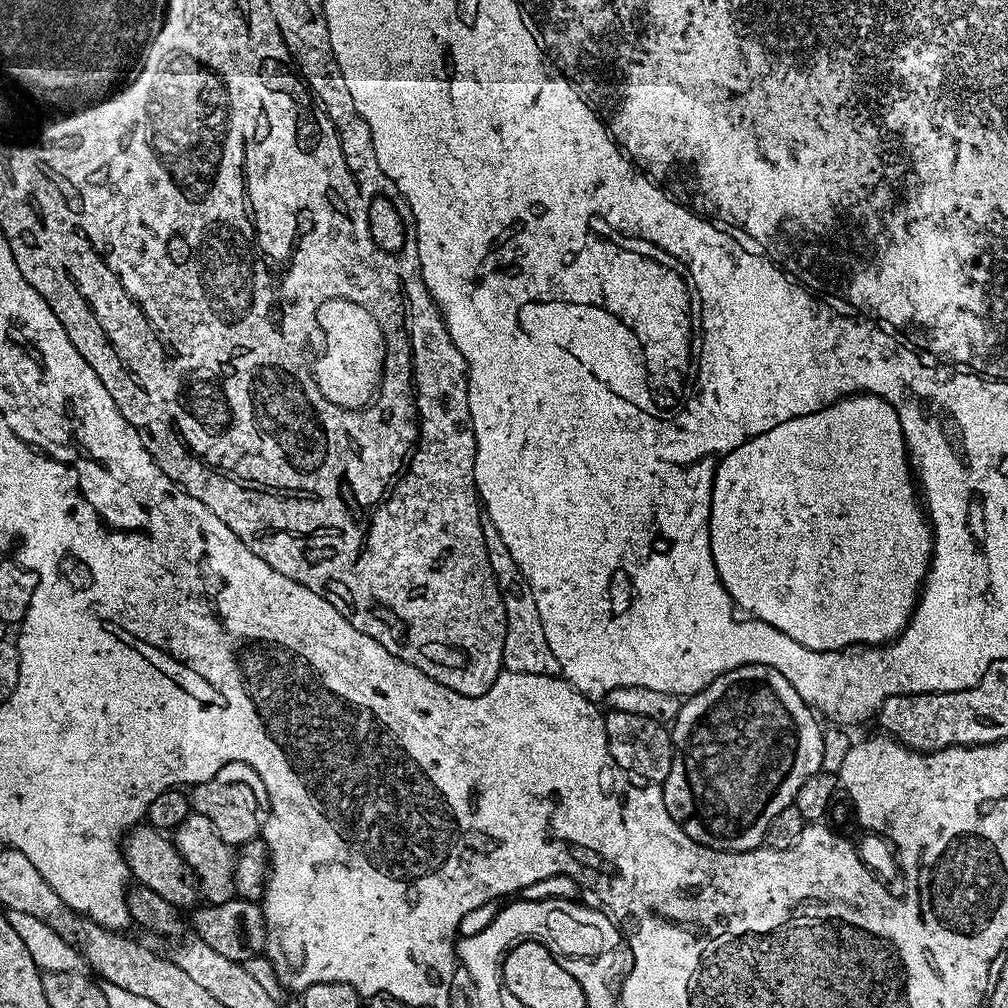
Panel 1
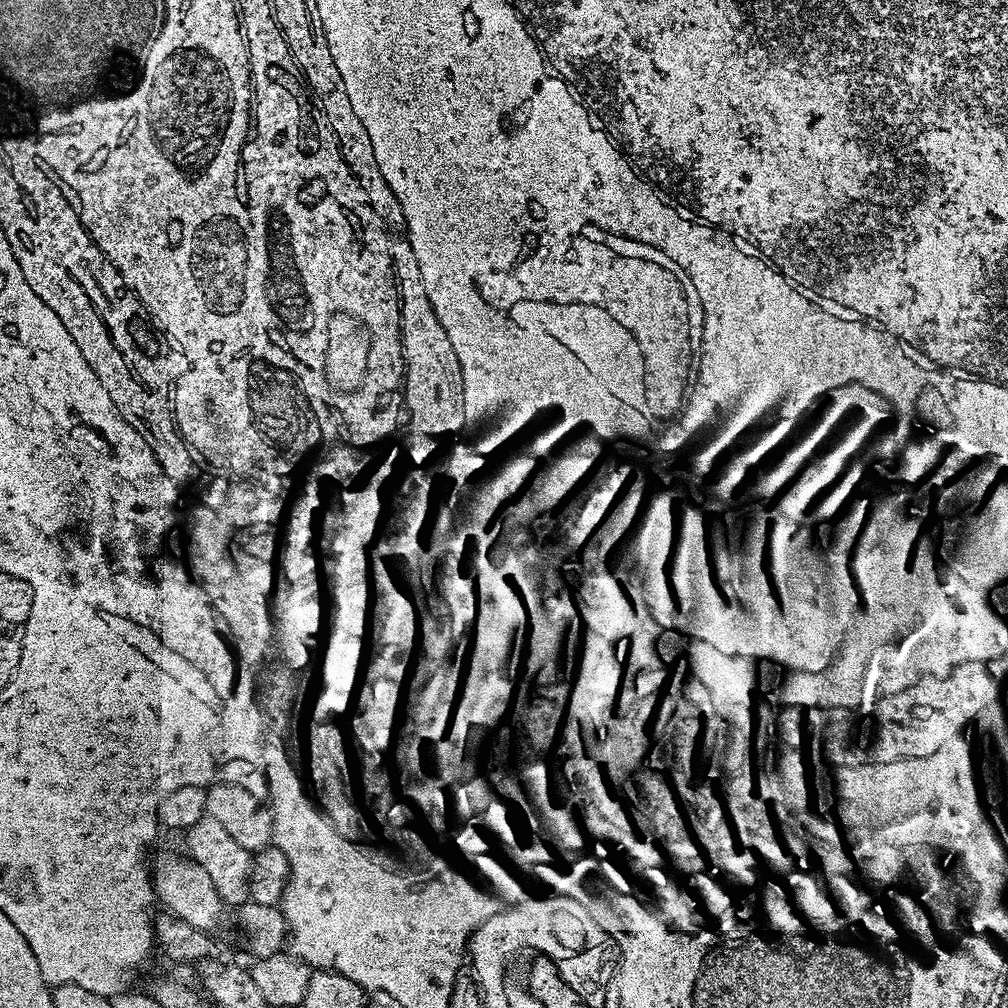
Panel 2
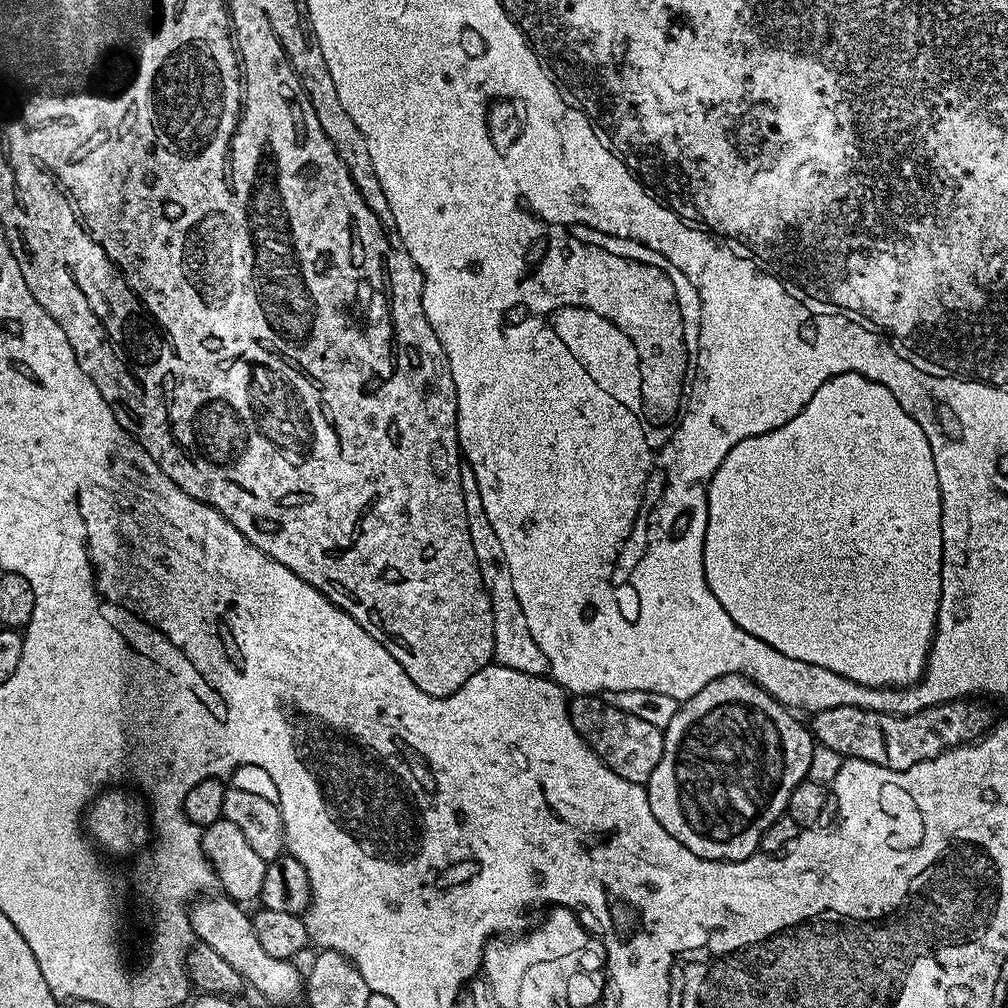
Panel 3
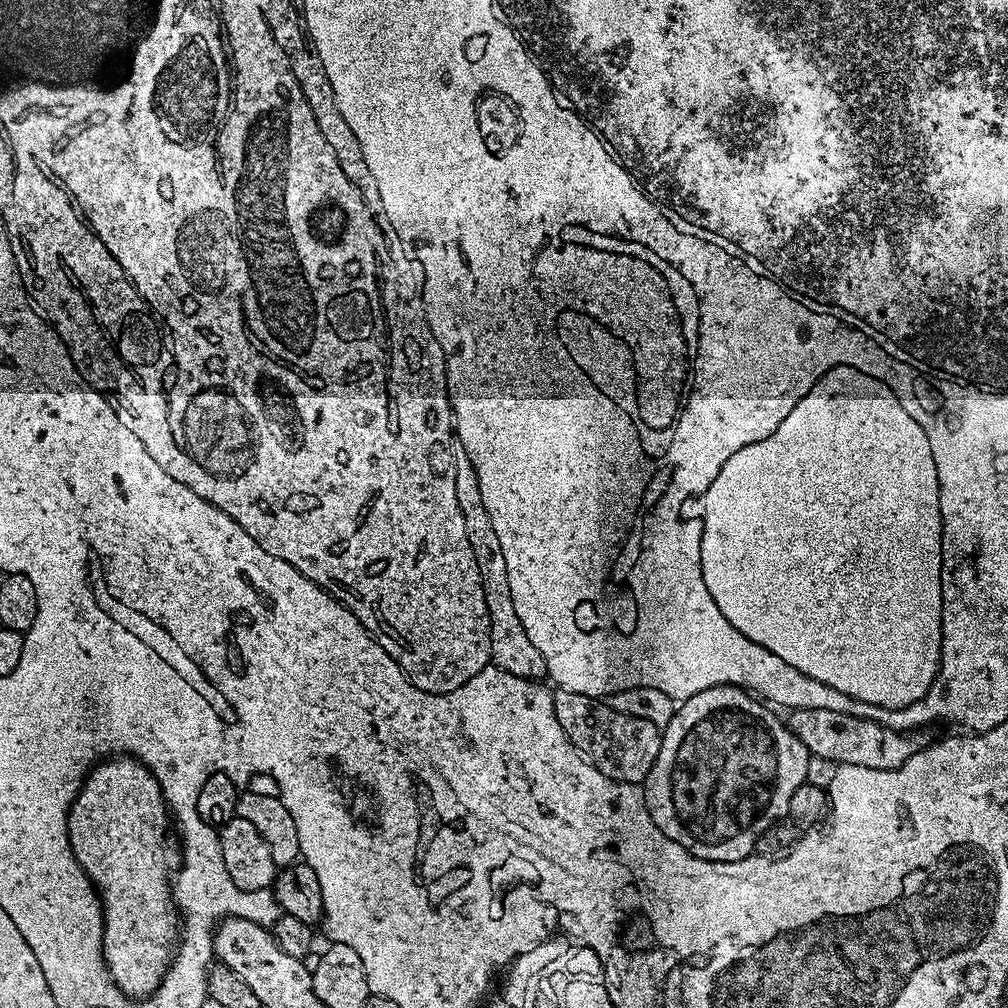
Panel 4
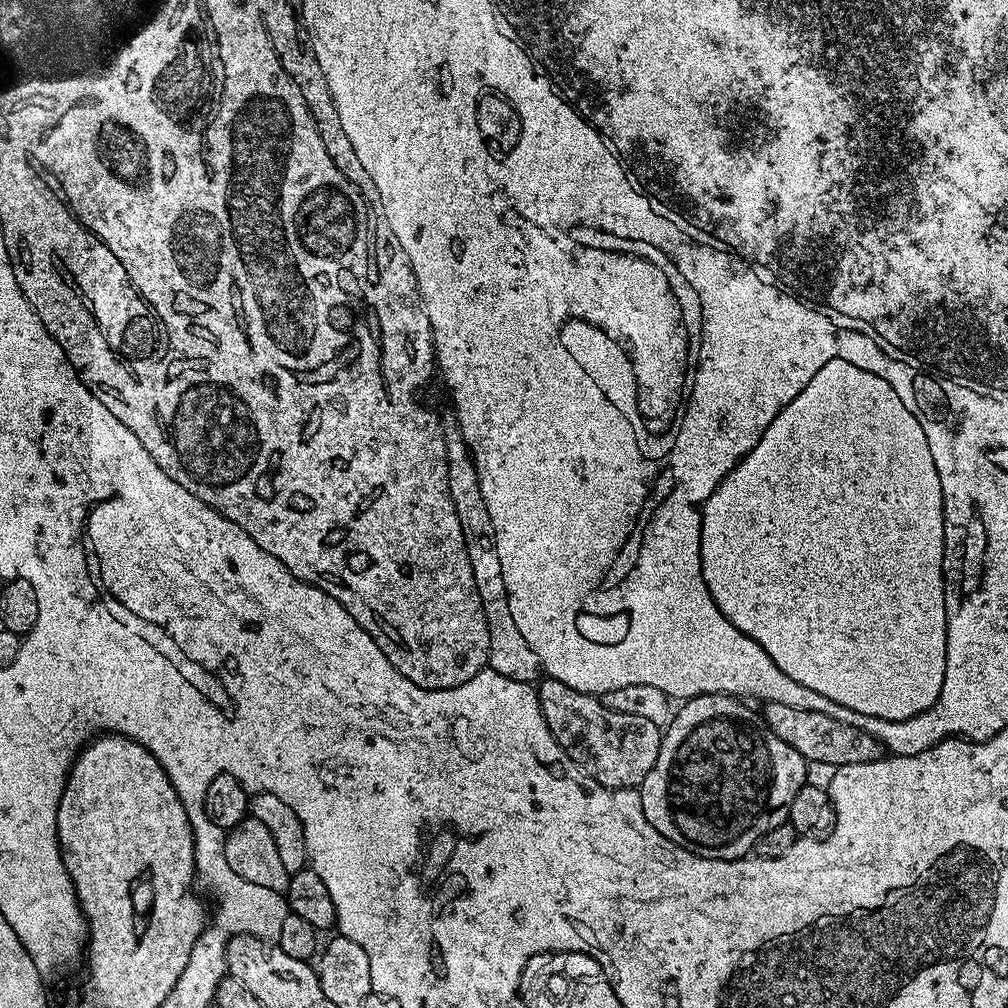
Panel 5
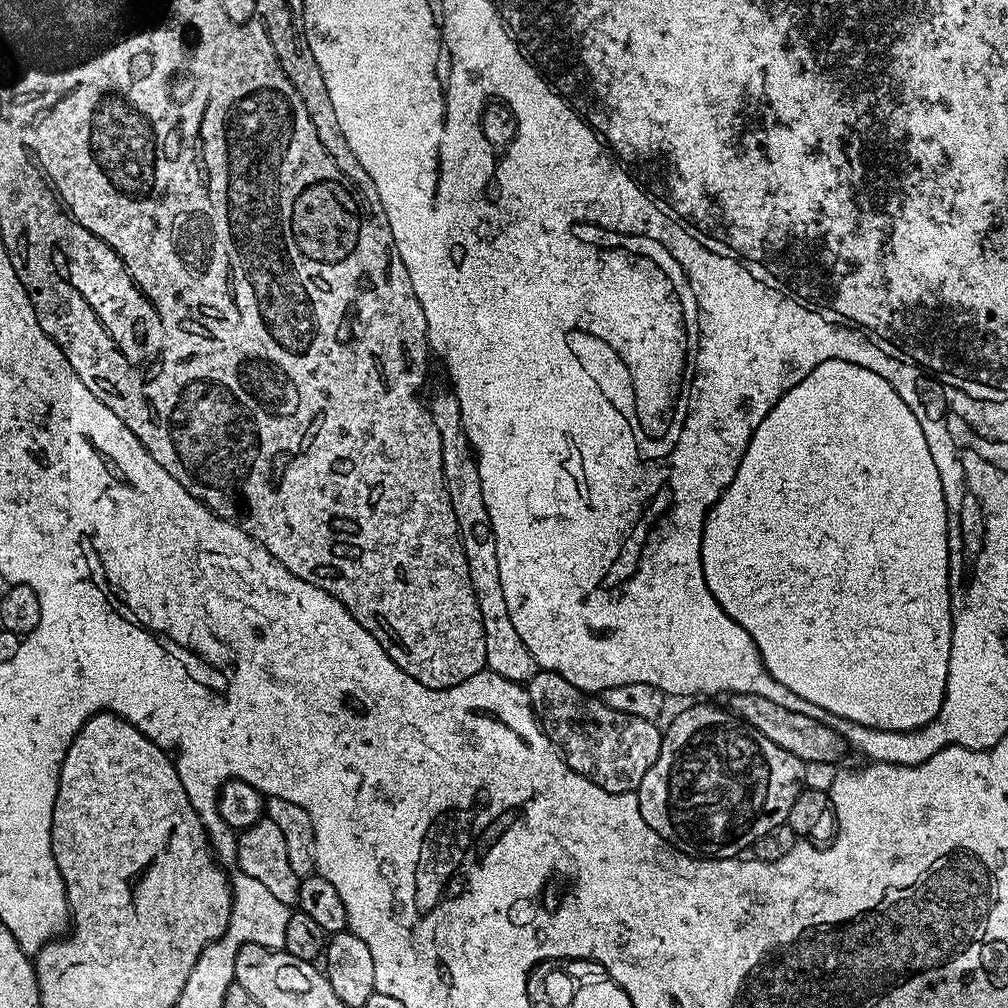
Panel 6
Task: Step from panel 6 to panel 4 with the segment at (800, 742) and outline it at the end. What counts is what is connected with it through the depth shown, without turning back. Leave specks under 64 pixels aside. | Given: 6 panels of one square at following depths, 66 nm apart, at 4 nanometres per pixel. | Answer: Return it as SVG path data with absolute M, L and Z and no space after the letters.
M793 708L787 713L786 723L788 729L794 733L806 746L809 757L817 756L826 758L837 764L849 764L850 766L870 766L870 770L894 770L902 766L914 754L918 754L922 749L927 748L930 737L924 730L901 730L892 728L889 732L884 732L884 728L876 728L876 724L864 724L864 720L852 720L852 714L847 716L836 716L836 712L824 712L814 708Z

